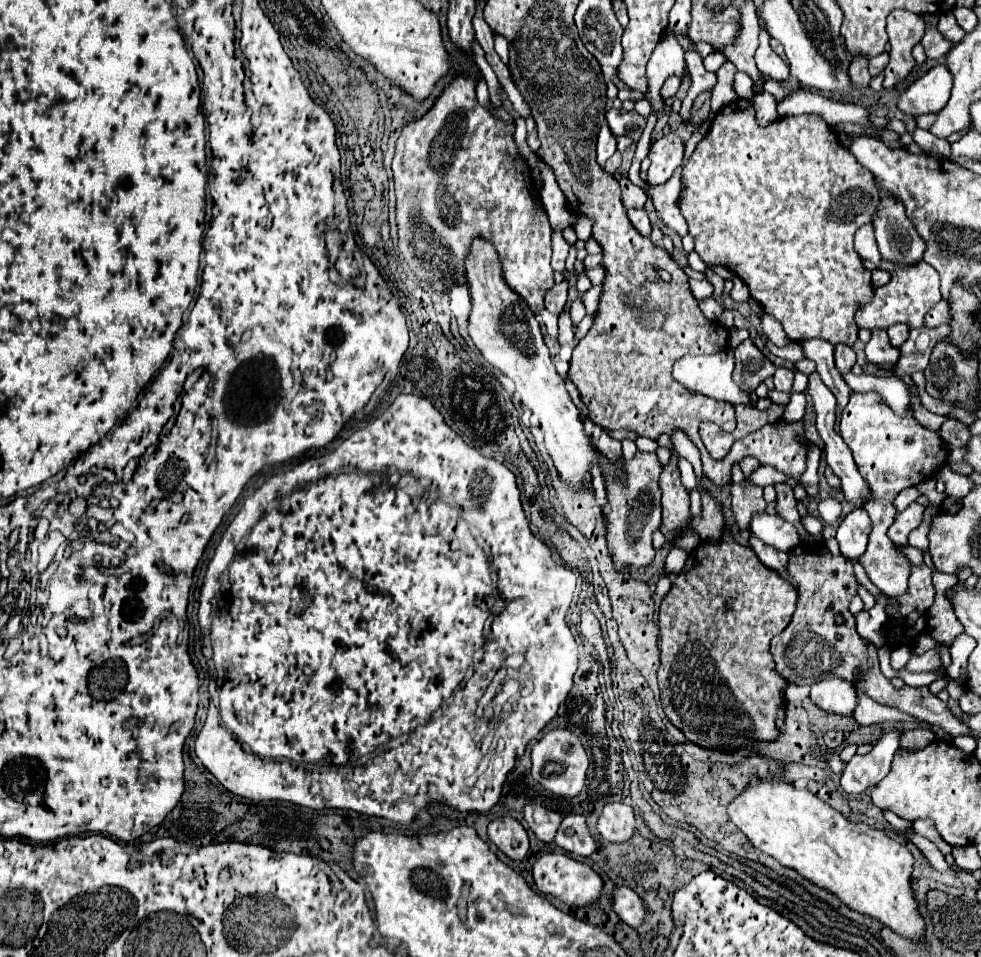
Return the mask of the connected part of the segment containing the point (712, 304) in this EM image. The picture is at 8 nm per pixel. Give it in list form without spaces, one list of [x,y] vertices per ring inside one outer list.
[[[707,298],[707,300],[701,300],[699,302],[699,308],[701,312],[707,316],[707,319],[713,320],[716,317],[716,313],[721,312],[723,308],[713,300],[713,298]]]

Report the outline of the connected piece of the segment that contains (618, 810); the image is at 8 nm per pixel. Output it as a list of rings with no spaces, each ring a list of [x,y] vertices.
[[[623,802],[605,804],[605,808],[599,816],[597,830],[607,842],[629,842],[635,834],[633,808]]]

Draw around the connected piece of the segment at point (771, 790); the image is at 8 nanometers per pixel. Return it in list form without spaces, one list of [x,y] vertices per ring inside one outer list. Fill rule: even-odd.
[[[759,780],[755,786],[747,786],[729,804],[727,814],[755,848],[771,854],[781,866],[795,868],[813,884],[819,884],[821,888],[837,894],[839,900],[845,902],[849,908],[881,920],[901,936],[909,936],[913,940],[919,940],[923,936],[925,922],[917,912],[917,902],[909,886],[913,856],[901,842],[887,836],[885,830],[871,828],[867,824],[851,824],[851,820],[847,820],[839,810],[831,808],[823,800],[819,800],[813,792],[809,792],[807,788],[799,790],[789,782]]]

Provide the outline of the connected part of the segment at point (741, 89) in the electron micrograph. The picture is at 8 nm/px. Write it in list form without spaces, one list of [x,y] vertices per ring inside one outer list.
[[[737,72],[737,76],[735,76],[735,92],[737,92],[739,98],[751,100],[753,98],[753,80],[749,80],[749,76]]]

